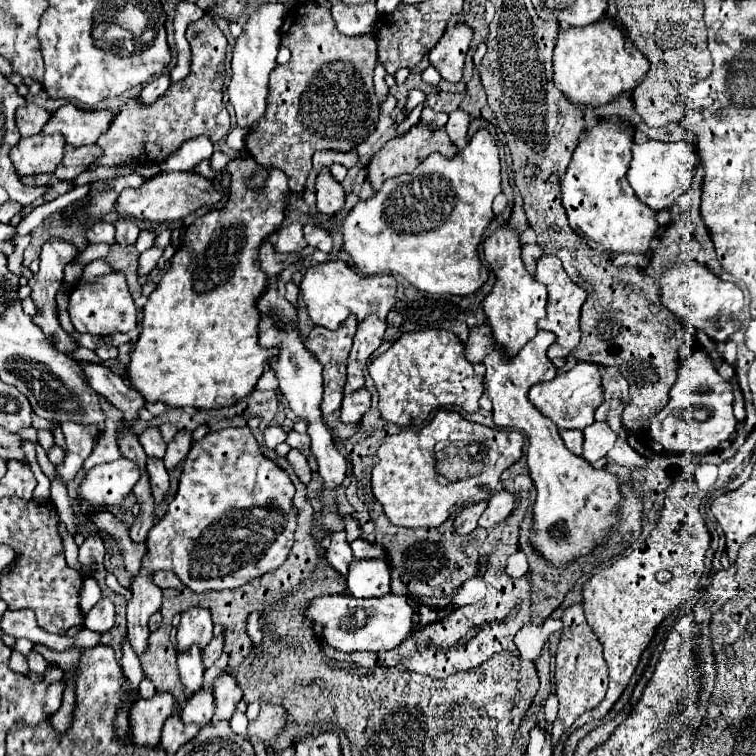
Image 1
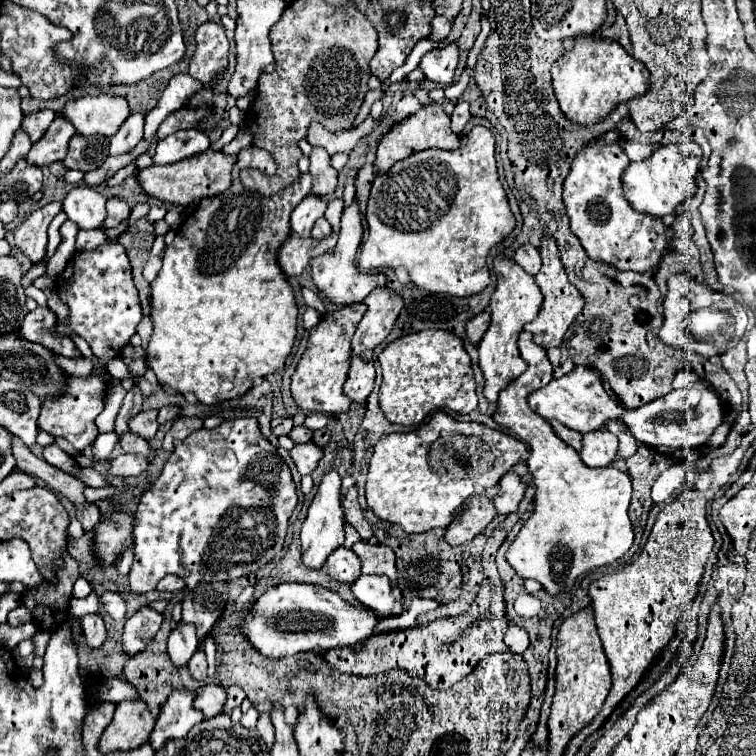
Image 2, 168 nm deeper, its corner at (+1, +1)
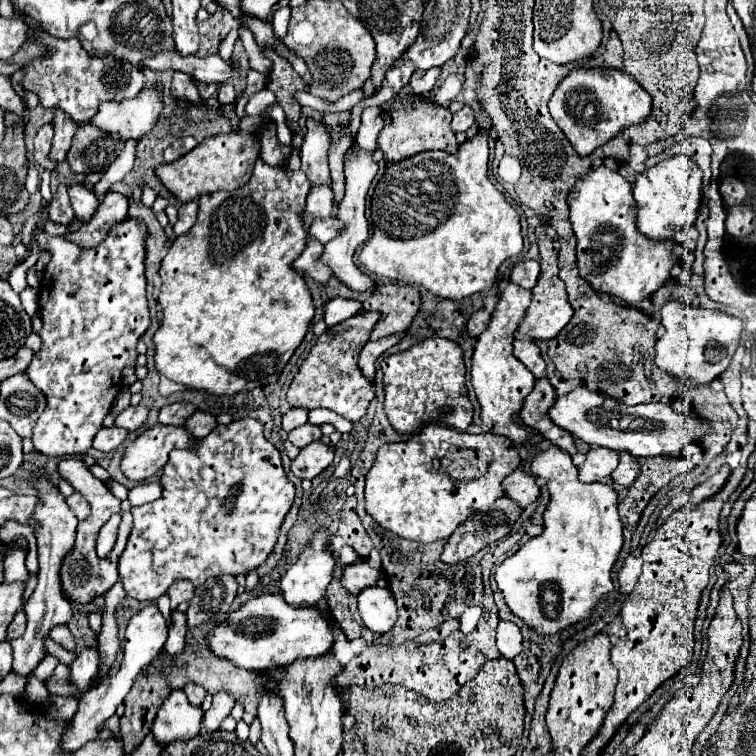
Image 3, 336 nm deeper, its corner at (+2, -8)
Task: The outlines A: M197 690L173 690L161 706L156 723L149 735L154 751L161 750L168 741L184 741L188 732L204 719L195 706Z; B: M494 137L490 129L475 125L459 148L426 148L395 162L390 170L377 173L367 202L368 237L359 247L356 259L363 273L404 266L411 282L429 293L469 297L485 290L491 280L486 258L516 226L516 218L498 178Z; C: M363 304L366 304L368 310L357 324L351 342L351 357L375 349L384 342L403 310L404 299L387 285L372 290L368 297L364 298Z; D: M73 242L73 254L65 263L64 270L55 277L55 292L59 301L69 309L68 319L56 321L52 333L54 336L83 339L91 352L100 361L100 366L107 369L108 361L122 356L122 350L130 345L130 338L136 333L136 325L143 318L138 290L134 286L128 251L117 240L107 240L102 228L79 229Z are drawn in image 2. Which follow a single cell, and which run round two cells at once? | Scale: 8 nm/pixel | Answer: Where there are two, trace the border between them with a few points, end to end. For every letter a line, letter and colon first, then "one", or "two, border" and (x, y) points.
A: one
B: one
C: one
D: two, border (106, 240), (92, 249), (74, 250)

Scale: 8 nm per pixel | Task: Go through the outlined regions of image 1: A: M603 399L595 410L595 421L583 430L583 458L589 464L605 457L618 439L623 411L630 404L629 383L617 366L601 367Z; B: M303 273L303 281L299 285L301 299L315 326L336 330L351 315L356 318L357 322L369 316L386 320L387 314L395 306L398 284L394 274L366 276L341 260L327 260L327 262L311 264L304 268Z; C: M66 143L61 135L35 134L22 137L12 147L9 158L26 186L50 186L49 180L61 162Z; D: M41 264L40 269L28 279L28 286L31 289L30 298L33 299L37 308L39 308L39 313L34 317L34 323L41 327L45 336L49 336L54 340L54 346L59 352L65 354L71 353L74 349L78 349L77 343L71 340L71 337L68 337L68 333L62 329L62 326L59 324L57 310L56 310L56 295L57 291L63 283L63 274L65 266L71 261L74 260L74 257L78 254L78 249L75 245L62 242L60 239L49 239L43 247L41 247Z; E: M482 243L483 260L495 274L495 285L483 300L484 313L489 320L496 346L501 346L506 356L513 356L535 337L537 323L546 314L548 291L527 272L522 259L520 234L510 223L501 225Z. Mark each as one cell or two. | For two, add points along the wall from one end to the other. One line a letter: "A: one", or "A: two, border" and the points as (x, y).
A: two, border (595, 420), (604, 420), (616, 434)
B: one
C: two, border (51, 174), (47, 172), (24, 175), (21, 178)
D: one
E: one

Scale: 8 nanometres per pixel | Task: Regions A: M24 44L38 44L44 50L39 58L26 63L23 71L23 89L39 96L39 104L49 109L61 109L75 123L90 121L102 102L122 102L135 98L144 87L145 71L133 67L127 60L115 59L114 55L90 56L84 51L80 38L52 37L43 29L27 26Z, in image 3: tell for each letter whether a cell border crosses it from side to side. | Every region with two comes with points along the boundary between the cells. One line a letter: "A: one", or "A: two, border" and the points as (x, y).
A: one

